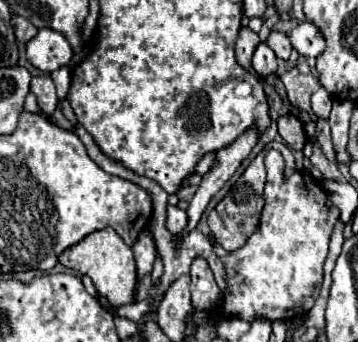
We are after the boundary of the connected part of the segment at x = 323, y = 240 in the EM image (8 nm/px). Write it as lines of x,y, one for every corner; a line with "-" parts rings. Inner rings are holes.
269,151
265,155
266,180
265,209
261,213
261,223
257,231
249,237
245,247
237,249
237,253
229,253
215,243
215,253
225,263
229,297
223,299
223,305
217,309
221,317
239,317
245,321
255,319
293,319
301,313
309,313
315,303
315,287
323,283
323,263
329,251
329,239
333,235
333,227
339,221
339,209
329,201
325,189
305,171
295,171
289,181
283,179
283,157
279,151

